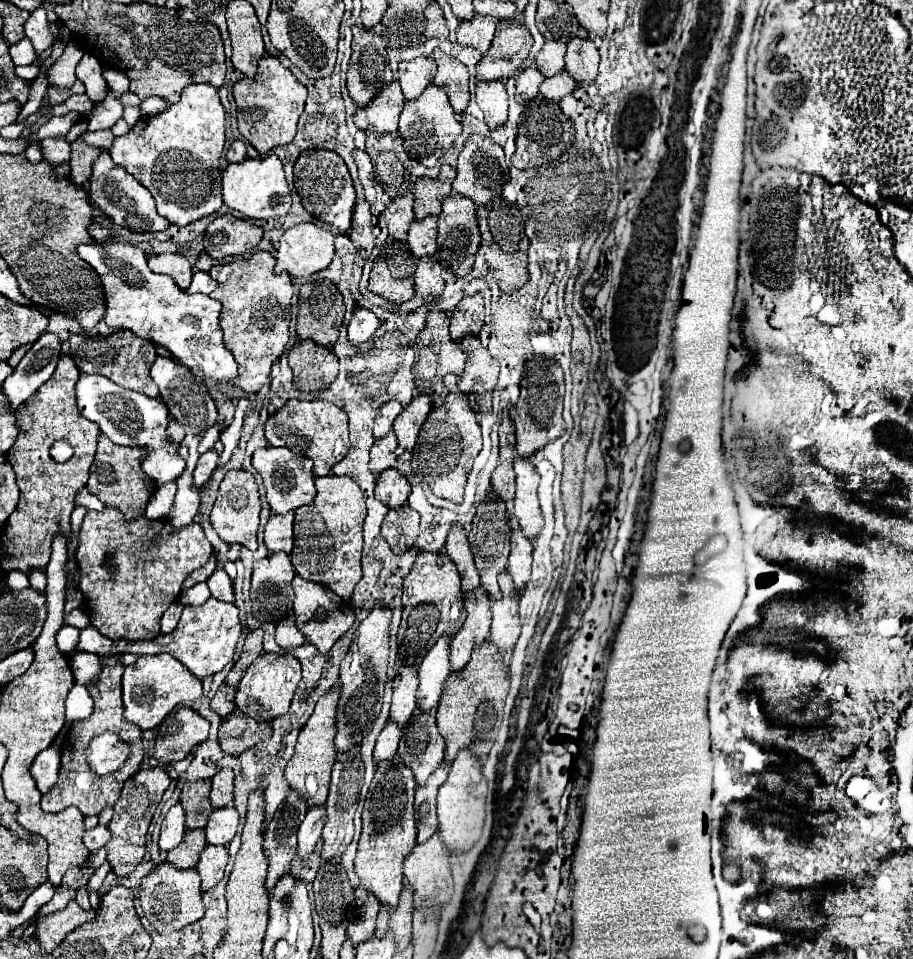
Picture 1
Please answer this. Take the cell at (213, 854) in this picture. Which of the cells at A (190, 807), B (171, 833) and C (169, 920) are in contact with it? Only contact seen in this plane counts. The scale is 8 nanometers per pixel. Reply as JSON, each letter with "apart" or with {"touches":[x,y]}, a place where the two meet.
{"A":"apart","B":"apart","C":{"touches":[200,879]}}

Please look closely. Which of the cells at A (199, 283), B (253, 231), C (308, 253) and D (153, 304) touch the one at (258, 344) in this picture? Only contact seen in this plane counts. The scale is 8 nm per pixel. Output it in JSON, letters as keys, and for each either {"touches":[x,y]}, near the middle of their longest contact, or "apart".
{"A":{"touches":[213,279]},"B":{"touches":[230,259]},"C":{"touches":[283,272]},"D":{"touches":[223,337]}}

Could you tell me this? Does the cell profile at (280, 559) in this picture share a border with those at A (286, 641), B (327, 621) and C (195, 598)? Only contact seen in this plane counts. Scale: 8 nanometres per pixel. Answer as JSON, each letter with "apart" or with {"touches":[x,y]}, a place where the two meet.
{"A":{"touches":[283,619]},"B":{"touches":[293,593]},"C":"apart"}

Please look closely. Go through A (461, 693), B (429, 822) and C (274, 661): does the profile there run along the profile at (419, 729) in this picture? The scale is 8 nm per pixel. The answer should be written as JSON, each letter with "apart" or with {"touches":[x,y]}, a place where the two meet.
{"A":{"touches":[440,734]},"B":{"touches":[428,778]},"C":"apart"}

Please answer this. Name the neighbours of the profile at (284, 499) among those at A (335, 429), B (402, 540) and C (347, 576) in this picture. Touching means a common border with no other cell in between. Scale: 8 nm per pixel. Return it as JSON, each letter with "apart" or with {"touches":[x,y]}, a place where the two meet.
{"A":{"touches":[298,454]},"B":"apart","C":{"touches":[315,489]}}

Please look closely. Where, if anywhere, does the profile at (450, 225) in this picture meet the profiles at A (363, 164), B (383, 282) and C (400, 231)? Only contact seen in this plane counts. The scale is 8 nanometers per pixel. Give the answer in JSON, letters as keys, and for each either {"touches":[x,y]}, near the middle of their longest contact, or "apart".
{"A":"apart","B":"apart","C":"apart"}

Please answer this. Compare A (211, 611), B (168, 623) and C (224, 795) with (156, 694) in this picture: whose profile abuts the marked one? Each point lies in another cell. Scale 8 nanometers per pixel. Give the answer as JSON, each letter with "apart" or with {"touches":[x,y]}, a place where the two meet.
{"A":{"touches":[175,659]},"B":"apart","C":"apart"}

